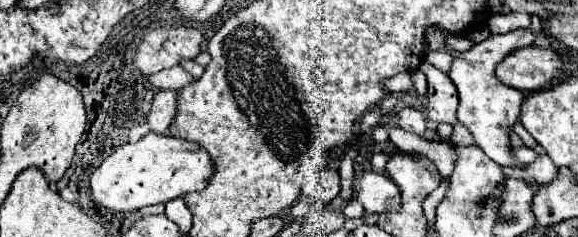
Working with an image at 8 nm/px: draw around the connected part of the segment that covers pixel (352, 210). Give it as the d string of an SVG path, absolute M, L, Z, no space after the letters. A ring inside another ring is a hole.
M350 199L350 201L348 201L348 205L344 207L344 215L346 215L348 219L362 217L362 215L364 215L364 207L362 207L362 203L360 203L360 201L356 201L356 199Z

